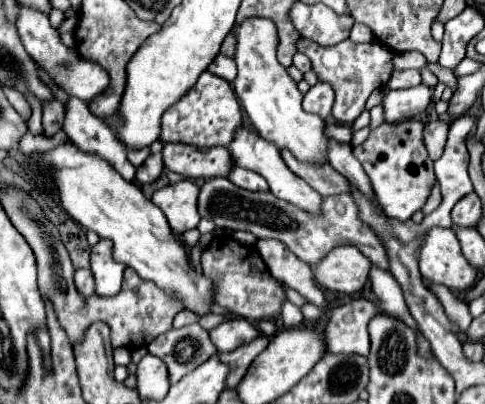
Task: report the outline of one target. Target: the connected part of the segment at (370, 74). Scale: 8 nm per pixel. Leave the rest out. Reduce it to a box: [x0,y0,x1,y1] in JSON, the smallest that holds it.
[298,39,394,125]

